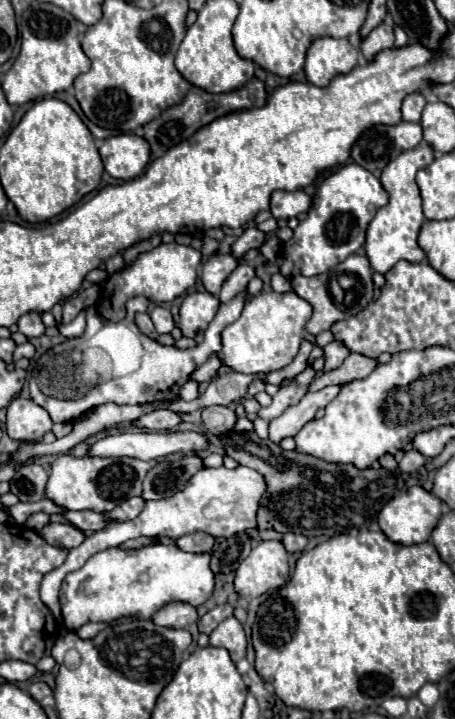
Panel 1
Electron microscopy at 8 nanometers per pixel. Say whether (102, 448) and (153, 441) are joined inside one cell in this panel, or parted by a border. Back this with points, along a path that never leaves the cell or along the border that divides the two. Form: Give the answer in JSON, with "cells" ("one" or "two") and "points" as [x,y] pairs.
{"cells":"one","points":[[122,442]]}

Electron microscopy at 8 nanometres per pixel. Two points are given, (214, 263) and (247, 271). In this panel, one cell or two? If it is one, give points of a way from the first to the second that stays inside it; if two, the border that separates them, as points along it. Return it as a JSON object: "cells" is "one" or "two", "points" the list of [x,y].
{"cells":"two","points":[[217,296],[222,289],[222,284],[228,279],[228,276],[231,276],[231,273],[240,262]]}

